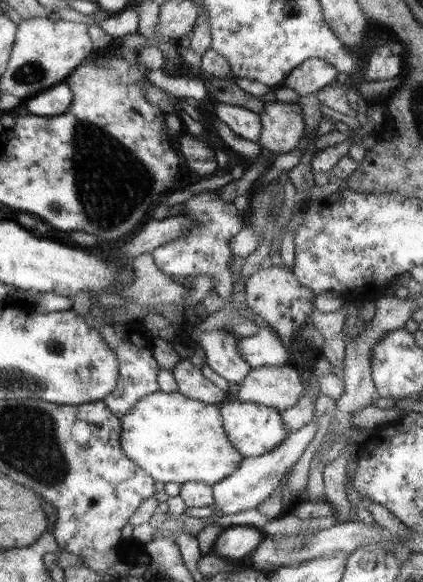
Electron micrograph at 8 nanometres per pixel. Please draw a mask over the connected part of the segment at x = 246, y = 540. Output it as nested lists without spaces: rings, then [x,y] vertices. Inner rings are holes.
[[[232,525],[225,527],[213,543],[211,553],[222,559],[240,561],[262,543],[263,535],[255,526]]]

